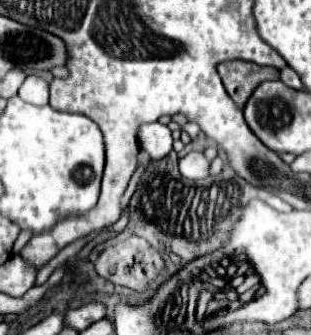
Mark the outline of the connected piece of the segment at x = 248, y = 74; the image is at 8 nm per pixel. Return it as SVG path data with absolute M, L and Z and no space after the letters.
M243 60L221 62L217 70L227 94L239 108L245 106L245 102L249 100L257 84L261 84L263 80L279 80L277 68L267 68L267 66L259 66L259 64L243 62Z

